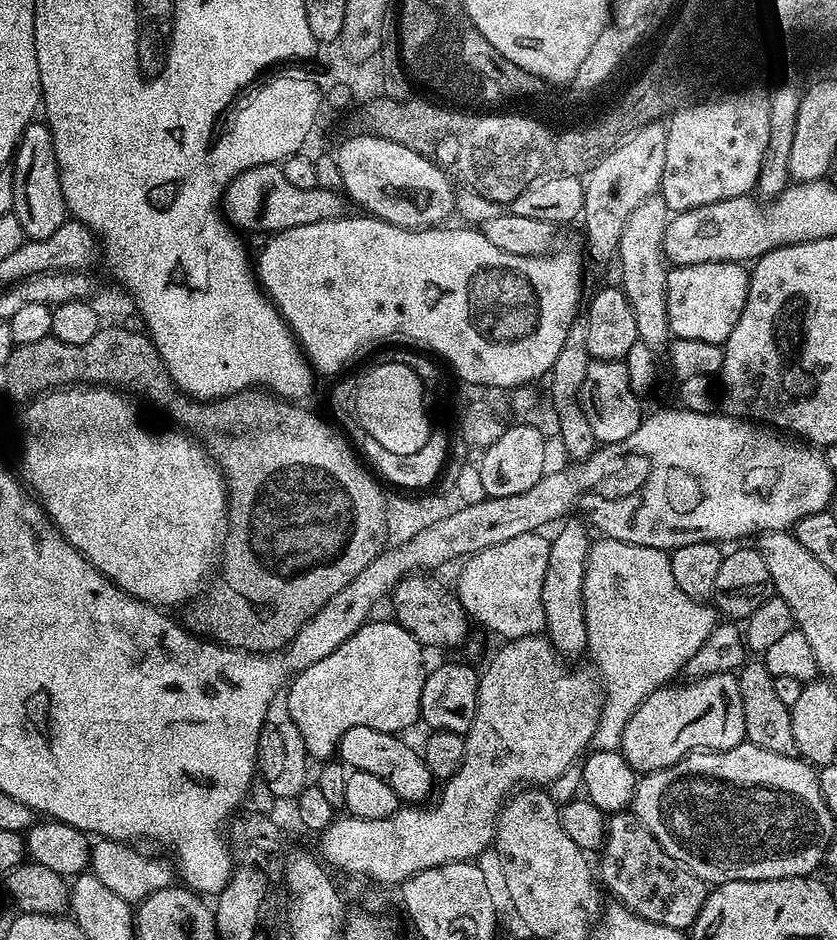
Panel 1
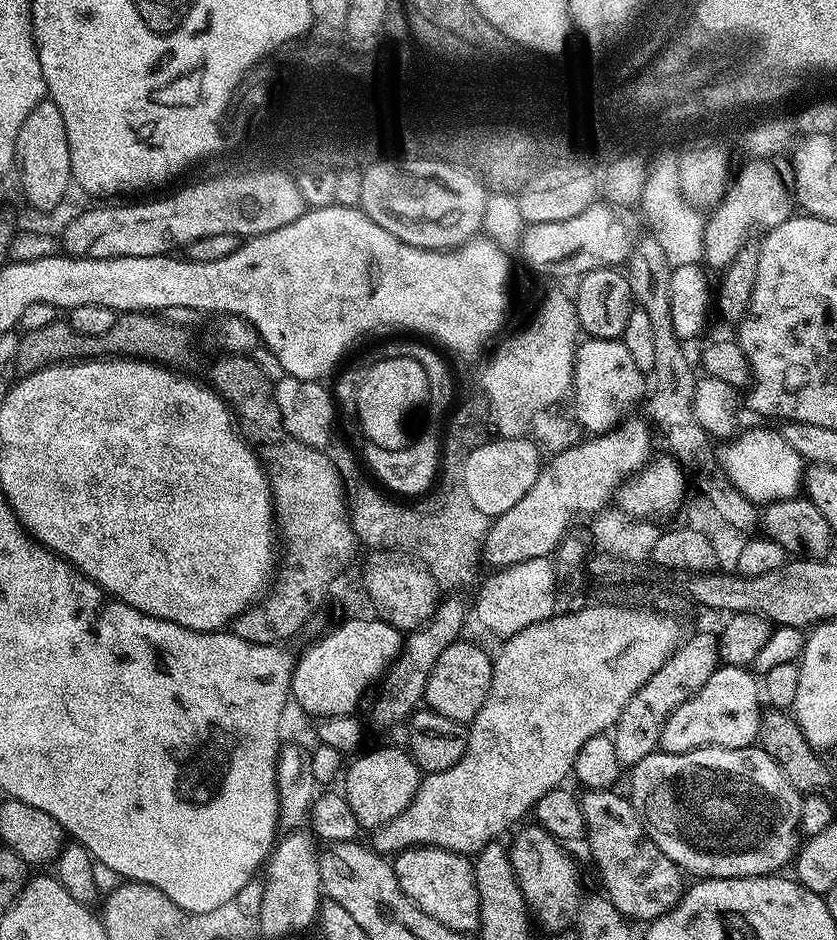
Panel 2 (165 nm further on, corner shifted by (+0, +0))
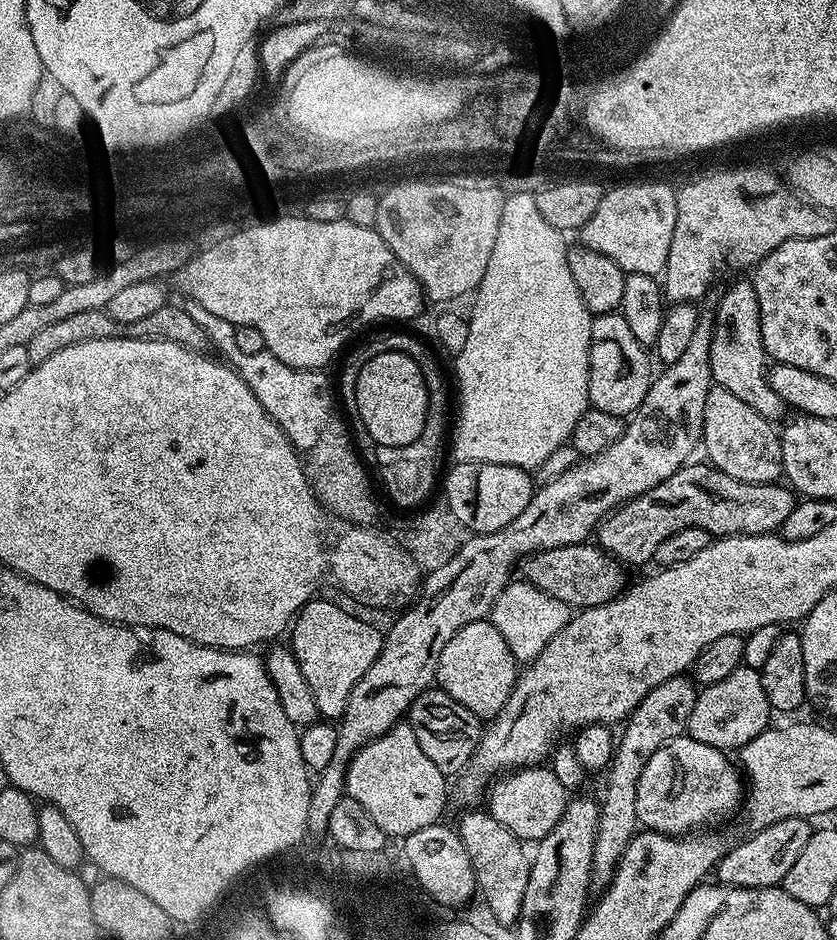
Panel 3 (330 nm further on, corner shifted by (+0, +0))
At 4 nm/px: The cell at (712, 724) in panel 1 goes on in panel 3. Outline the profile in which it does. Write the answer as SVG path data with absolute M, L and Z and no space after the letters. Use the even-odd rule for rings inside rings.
M742 666L734 670L730 678L722 678L722 682L707 685L697 695L694 710L690 710L687 735L693 736L698 742L706 742L706 746L739 750L770 727L768 716L771 712L772 707L768 705L759 671Z

